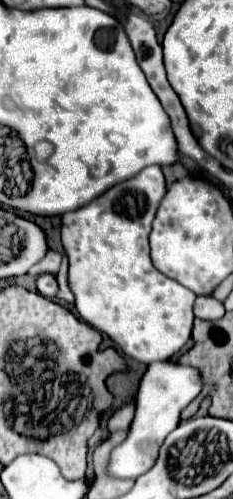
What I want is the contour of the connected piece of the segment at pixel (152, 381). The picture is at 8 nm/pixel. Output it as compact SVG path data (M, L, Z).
M157 361L155 365L149 365L137 389L135 419L129 427L127 439L111 451L107 475L115 479L137 479L147 469L151 469L157 459L161 443L179 425L179 413L199 395L199 391L201 391L201 377L197 369L171 361L165 363Z

